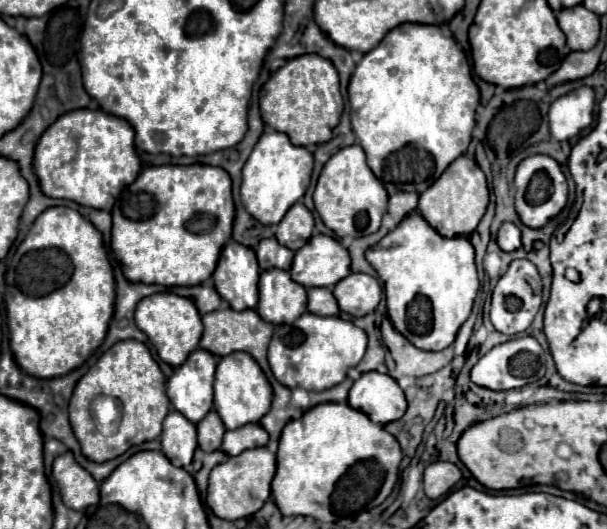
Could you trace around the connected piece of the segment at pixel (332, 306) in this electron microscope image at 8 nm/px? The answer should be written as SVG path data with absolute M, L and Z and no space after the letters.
M328 287L308 289L308 311L314 315L338 315L340 307L334 299L332 289Z

